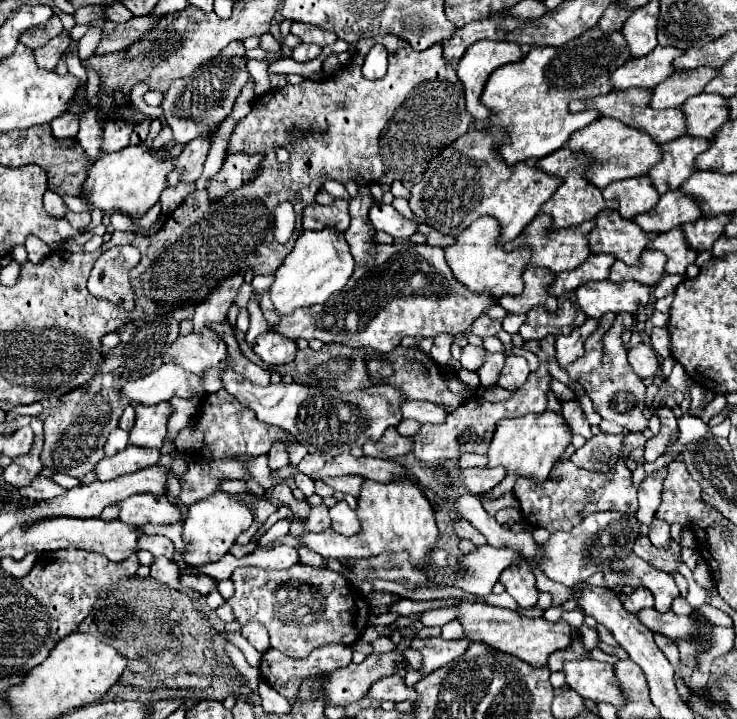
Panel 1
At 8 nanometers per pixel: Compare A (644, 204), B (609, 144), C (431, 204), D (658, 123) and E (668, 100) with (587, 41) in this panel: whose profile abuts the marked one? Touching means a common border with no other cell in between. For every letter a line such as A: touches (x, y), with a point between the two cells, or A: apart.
A: apart
B: touches (580, 128)
C: touches (505, 161)
D: touches (598, 94)
E: apart

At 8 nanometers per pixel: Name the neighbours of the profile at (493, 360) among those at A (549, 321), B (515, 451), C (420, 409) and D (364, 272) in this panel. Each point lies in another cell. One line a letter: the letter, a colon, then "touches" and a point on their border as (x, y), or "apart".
A: apart
B: apart
C: apart
D: apart

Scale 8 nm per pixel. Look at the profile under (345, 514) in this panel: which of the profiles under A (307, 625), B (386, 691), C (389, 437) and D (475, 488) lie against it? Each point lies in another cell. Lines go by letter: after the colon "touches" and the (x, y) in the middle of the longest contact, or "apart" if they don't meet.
A: apart
B: apart
C: apart
D: apart

